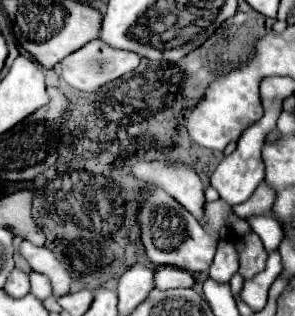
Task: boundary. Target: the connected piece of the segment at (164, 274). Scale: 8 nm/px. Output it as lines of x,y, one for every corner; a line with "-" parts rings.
162,266
156,272
156,288
160,290
170,290
170,288
192,288
194,286
194,276
182,268
172,268
172,266

